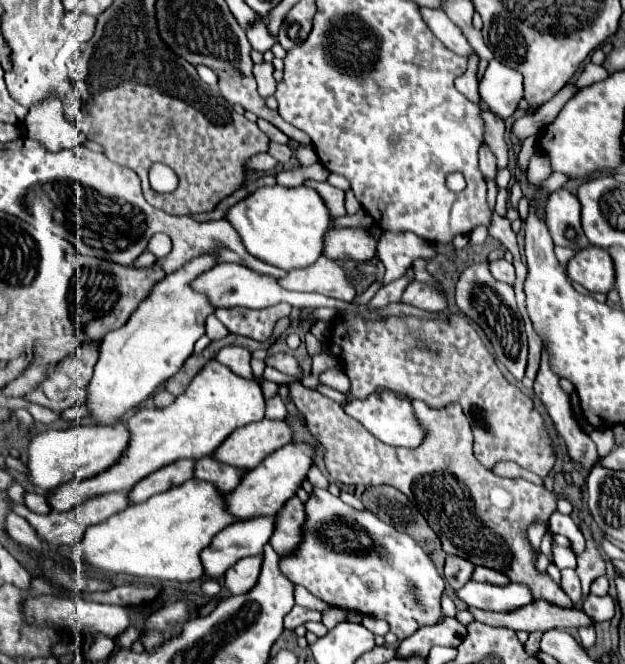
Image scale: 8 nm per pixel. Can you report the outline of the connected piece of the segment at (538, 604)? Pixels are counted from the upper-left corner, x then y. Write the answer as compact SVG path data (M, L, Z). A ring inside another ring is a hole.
M532 601L526 607L520 607L512 613L492 613L470 609L474 619L494 627L508 629L524 629L524 631L548 631L548 629L570 629L570 627L586 627L592 625L592 619L582 609L562 609L550 605L546 601Z

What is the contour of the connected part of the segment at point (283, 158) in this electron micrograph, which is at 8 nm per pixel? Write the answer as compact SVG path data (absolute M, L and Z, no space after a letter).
M270 141L270 147L268 147L268 153L278 161L278 163L286 163L290 157L292 157L292 151L288 145L278 145L278 143L272 143Z

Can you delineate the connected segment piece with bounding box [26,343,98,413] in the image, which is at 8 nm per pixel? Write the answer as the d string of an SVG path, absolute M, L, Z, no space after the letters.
M96 343L82 345L78 355L60 361L52 377L40 383L38 389L32 391L32 395L26 395L26 399L44 405L56 413L62 413L64 409L76 403L84 403L86 385L92 379L96 359L98 359L98 345Z

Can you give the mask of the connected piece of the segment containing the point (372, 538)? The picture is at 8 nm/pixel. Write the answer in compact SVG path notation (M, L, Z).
M314 489L314 493L308 497L304 541L292 557L284 557L280 561L280 571L290 577L292 583L306 587L312 595L334 607L346 607L362 615L384 619L400 641L424 625L438 623L442 617L440 597L444 591L444 579L422 547L406 533L400 533L394 527L382 523L370 511L356 511L342 503L340 497L334 497L324 489Z

